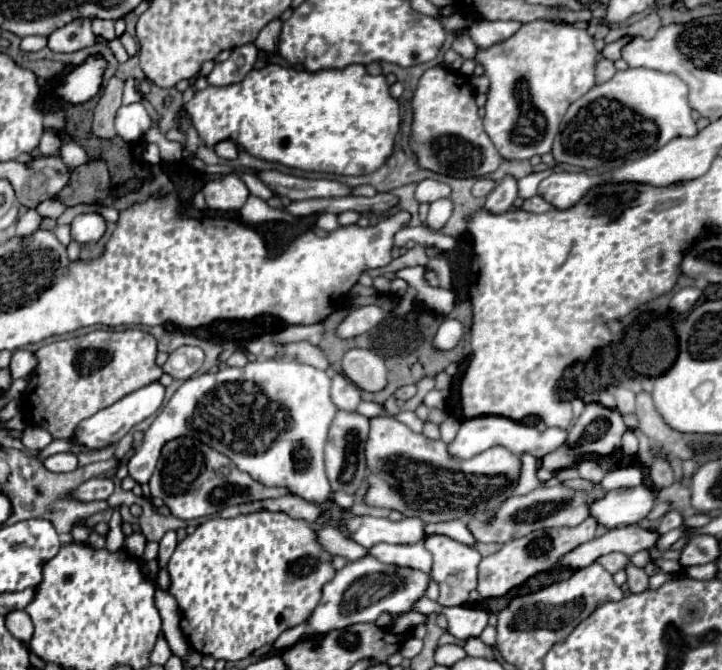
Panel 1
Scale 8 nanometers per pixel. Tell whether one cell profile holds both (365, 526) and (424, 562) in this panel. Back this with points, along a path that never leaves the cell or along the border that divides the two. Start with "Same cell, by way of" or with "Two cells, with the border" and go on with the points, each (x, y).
Two cells, with the border (370, 549), (371, 547), (374, 547), (375, 545), (381, 543), (395, 545), (416, 545), (417, 543), (424, 542)

